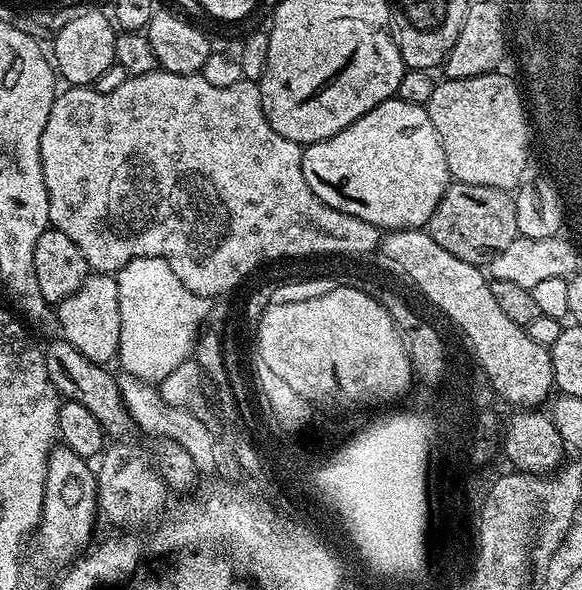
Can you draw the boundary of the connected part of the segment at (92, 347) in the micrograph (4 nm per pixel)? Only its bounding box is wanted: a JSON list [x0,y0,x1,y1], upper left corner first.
[54,272,122,365]

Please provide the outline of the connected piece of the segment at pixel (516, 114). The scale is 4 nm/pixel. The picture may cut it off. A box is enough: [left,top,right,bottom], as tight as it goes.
[426,70,530,190]

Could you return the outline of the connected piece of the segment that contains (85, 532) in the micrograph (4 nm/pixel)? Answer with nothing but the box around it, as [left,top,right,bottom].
[34,446,98,562]

